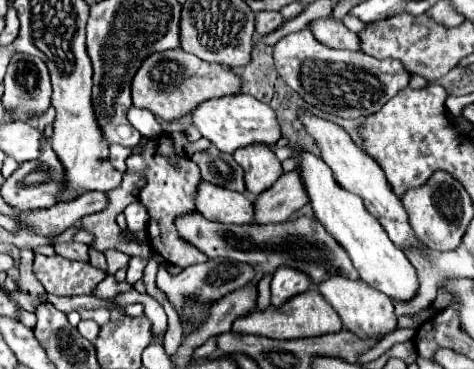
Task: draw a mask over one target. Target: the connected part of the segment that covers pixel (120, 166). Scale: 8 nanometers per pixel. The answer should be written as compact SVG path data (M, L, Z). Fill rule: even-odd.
M112 145L110 147L110 163L120 171L120 173L124 173L126 171L126 165L124 165L124 161L126 161L126 157L132 153L132 149L126 149L126 147L122 147L122 145Z

